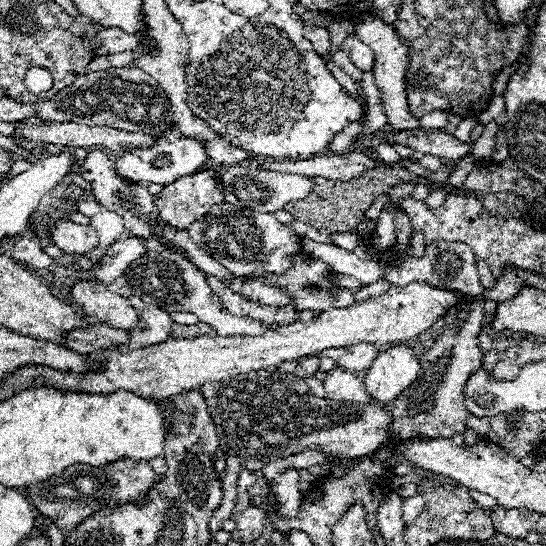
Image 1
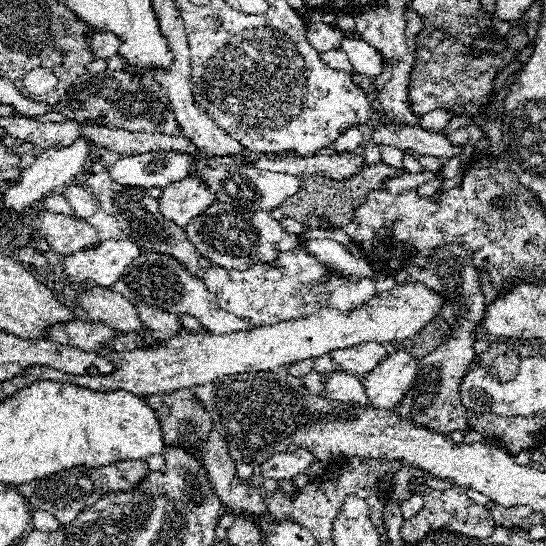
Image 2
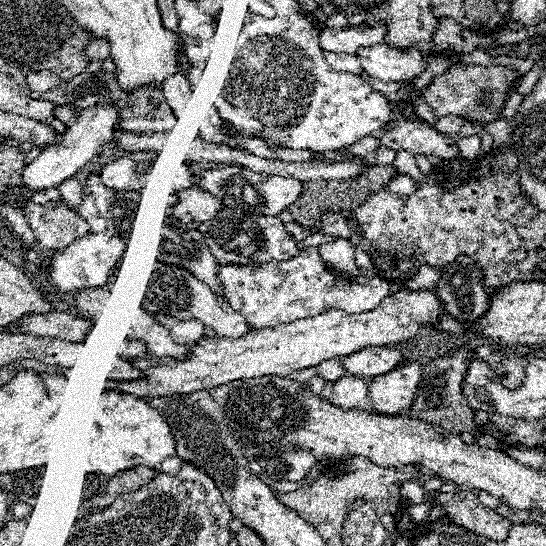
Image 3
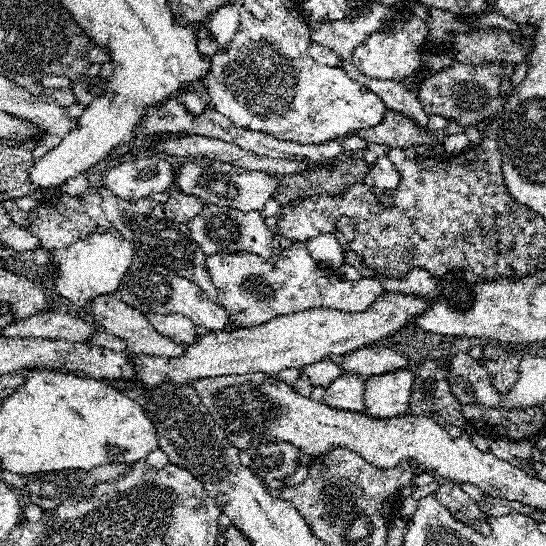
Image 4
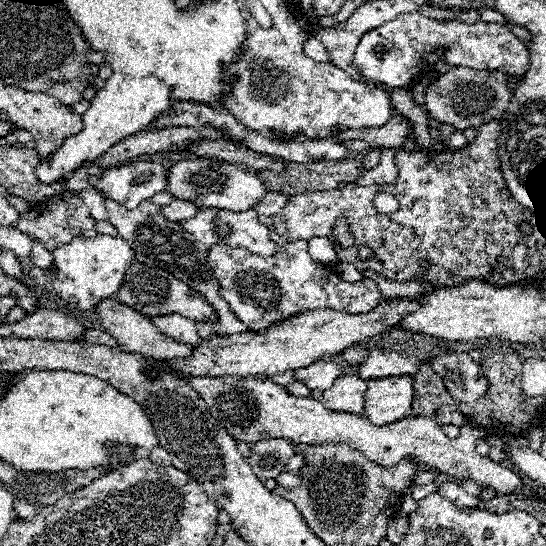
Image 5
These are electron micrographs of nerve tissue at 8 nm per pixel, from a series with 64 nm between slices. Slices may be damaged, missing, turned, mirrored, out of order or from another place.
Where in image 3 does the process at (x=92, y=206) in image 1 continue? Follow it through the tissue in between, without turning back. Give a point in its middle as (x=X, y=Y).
(x=72, y=191)

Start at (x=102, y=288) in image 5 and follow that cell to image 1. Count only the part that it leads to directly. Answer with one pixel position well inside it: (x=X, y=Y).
(x=119, y=257)

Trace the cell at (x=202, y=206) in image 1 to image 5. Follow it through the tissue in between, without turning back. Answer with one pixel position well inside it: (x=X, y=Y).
(x=178, y=210)

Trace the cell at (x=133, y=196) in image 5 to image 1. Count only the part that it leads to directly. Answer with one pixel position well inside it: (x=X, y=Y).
(x=173, y=156)

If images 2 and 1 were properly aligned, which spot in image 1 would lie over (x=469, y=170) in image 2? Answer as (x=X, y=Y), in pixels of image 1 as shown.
(x=469, y=170)

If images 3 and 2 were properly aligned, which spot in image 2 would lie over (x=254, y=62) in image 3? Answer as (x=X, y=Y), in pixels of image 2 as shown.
(x=244, y=59)

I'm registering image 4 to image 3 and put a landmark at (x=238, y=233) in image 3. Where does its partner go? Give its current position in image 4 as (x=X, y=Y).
(x=224, y=228)

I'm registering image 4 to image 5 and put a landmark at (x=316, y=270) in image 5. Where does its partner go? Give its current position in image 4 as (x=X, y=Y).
(x=316, y=270)

